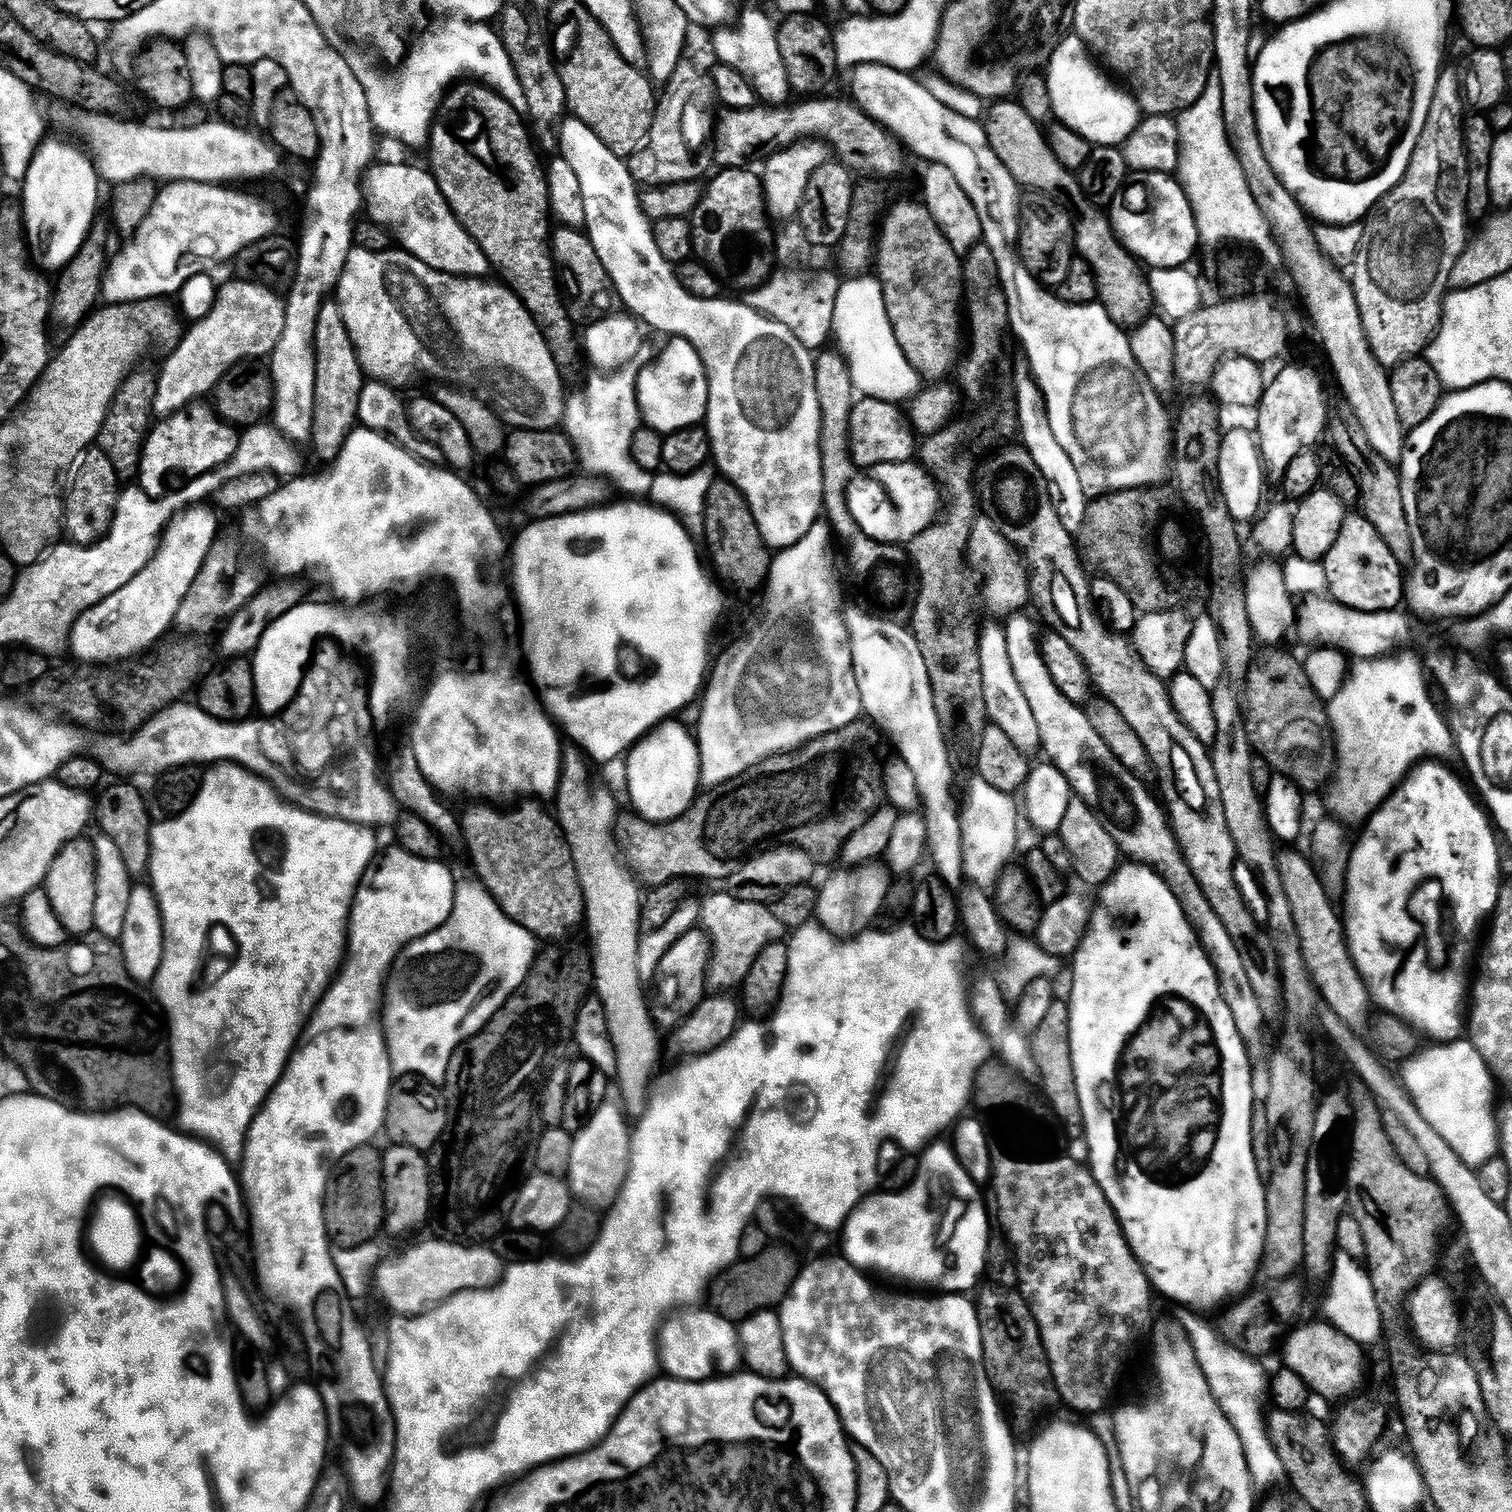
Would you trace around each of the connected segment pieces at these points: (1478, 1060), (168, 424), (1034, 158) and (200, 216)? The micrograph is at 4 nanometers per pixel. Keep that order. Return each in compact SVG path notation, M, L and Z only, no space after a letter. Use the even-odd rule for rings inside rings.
M1468 1038L1453 1040L1451 1044L1428 1047L1432 1048L1426 1049L1421 1056L1416 1054L1403 1062L1402 1084L1420 1112L1424 1109L1424 1084L1428 1084L1428 1108L1432 1108L1432 1116L1426 1117L1425 1120L1430 1122L1430 1126L1435 1126L1436 1120L1440 1120L1440 1116L1436 1116L1436 1108L1440 1108L1440 1088L1444 1088L1444 1084L1448 1084L1448 1137L1446 1137L1446 1142L1453 1148L1454 1153L1458 1154L1458 1158L1462 1162L1468 1164L1472 1169L1480 1170L1484 1164L1498 1156L1500 1148L1498 1108L1496 1112L1496 1096L1492 1093L1494 1080L1491 1075L1486 1074L1488 1064L1482 1058L1482 1054L1478 1054L1478 1050ZM1460 1108L1468 1108L1468 1120L1460 1120Z
M193 402L173 416L165 416L148 433L140 455L138 487L153 498L165 495L164 479L175 472L185 472L188 478L222 468L238 450L241 433L229 424L208 402Z
M1005 98L993 103L987 109L986 116L988 141L994 154L998 154L998 162L1002 162L1006 170L1010 170L1021 189L1031 189L1041 192L1043 196L1049 196L1059 208L1071 216L1074 252L1079 259L1090 262L1090 270L1094 270L1098 303L1120 328L1135 330L1143 320L1153 315L1152 291L1141 261L1137 260L1116 236L1109 213L1094 206L1094 202L1090 202L1090 198L1082 194L1077 173L1073 169L1071 172L1056 157L1055 150L1048 145L1048 140L1040 129L1043 127L1034 118L1030 118L1030 114L1026 114L1026 110L1022 110L1022 106L1015 99Z
M177 180L168 182L157 191L156 201L154 202L154 210L150 210L150 214L146 214L146 222L142 222L142 226L138 226L136 232L131 233L128 245L121 250L120 253L111 257L108 270L104 273L104 286L102 296L108 304L132 304L135 300L154 300L157 298L171 297L171 292L180 294L184 288L184 284L194 275L207 273L209 271L208 264L221 264L228 262L228 252L222 250L222 234L226 234L226 214L222 204L228 200L226 198L227 187L219 184L199 184L198 182L190 182L189 180Z

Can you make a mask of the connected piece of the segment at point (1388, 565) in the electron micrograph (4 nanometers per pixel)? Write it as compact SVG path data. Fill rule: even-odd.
M1363 514L1345 515L1334 546L1322 561L1326 574L1326 592L1342 606L1359 612L1395 612L1404 600L1405 577L1402 566L1382 542L1382 534L1370 526Z

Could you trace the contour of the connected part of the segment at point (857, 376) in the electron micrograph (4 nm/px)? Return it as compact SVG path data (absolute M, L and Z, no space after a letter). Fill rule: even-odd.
M865 274L859 278L848 278L841 283L837 304L834 306L833 328L834 340L840 343L839 351L847 360L852 373L855 391L866 398L869 392L876 392L873 400L891 400L893 402L908 402L921 391L922 379L914 366L907 361L898 339L894 338L894 330L890 326L890 318L886 314L884 287L880 285L875 275Z

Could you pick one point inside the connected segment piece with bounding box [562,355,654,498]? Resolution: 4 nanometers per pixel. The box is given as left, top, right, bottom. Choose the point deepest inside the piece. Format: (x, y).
(602, 424)

